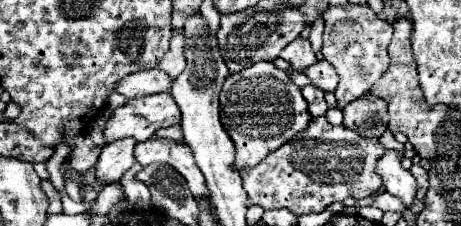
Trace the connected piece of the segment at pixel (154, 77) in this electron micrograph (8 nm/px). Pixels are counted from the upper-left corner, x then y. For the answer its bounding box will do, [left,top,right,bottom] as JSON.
[116,69,174,99]

